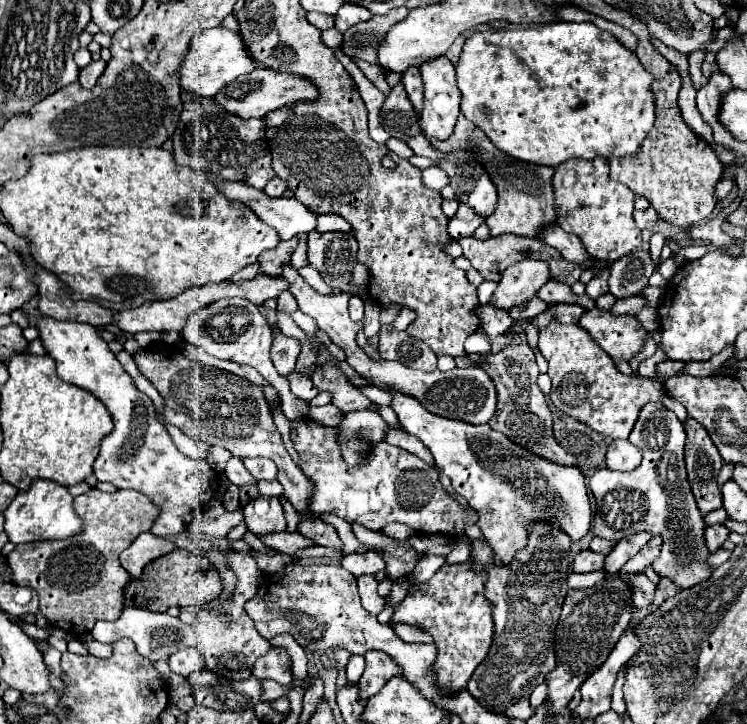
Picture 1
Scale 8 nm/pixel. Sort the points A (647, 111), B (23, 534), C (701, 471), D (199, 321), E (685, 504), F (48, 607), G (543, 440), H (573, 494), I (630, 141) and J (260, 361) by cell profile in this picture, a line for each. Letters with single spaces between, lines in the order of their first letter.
A I
B
C
D J
E
F
G
H

